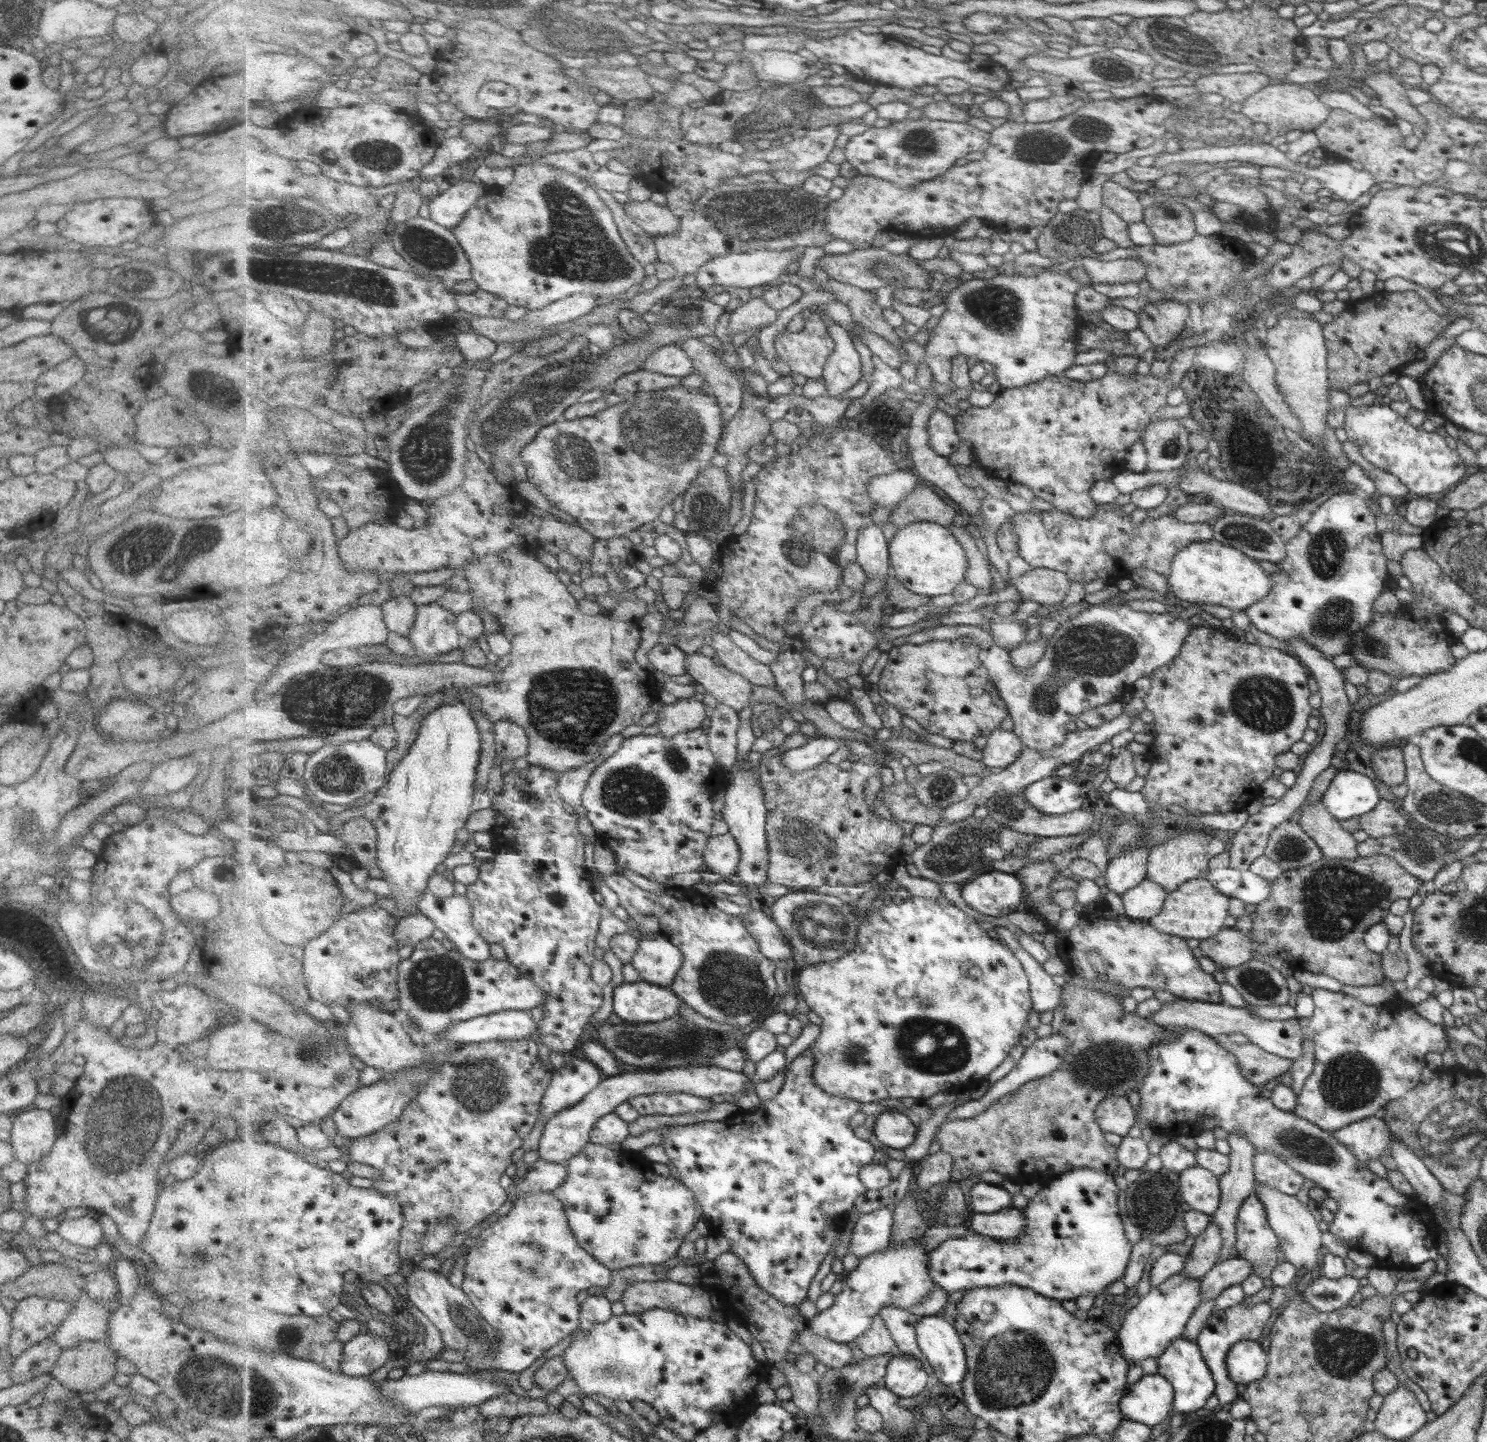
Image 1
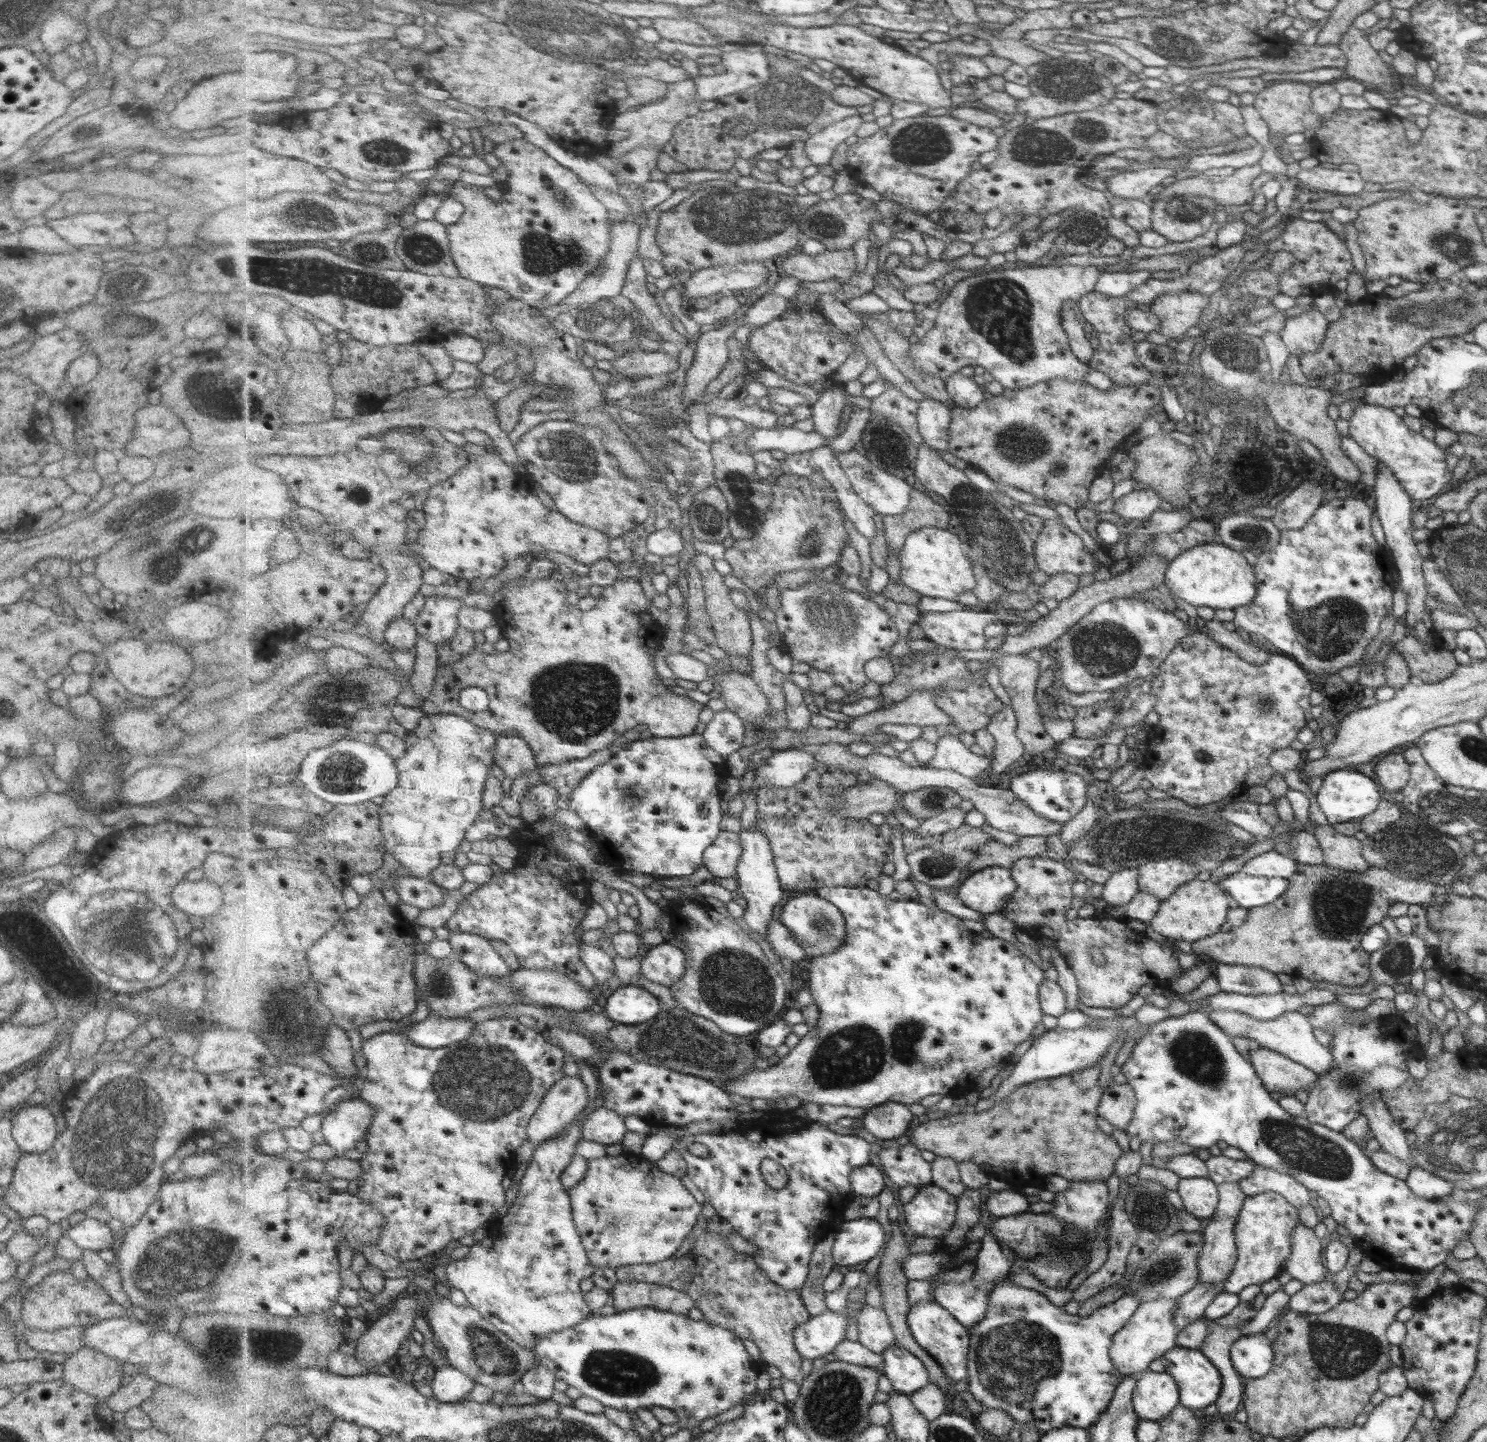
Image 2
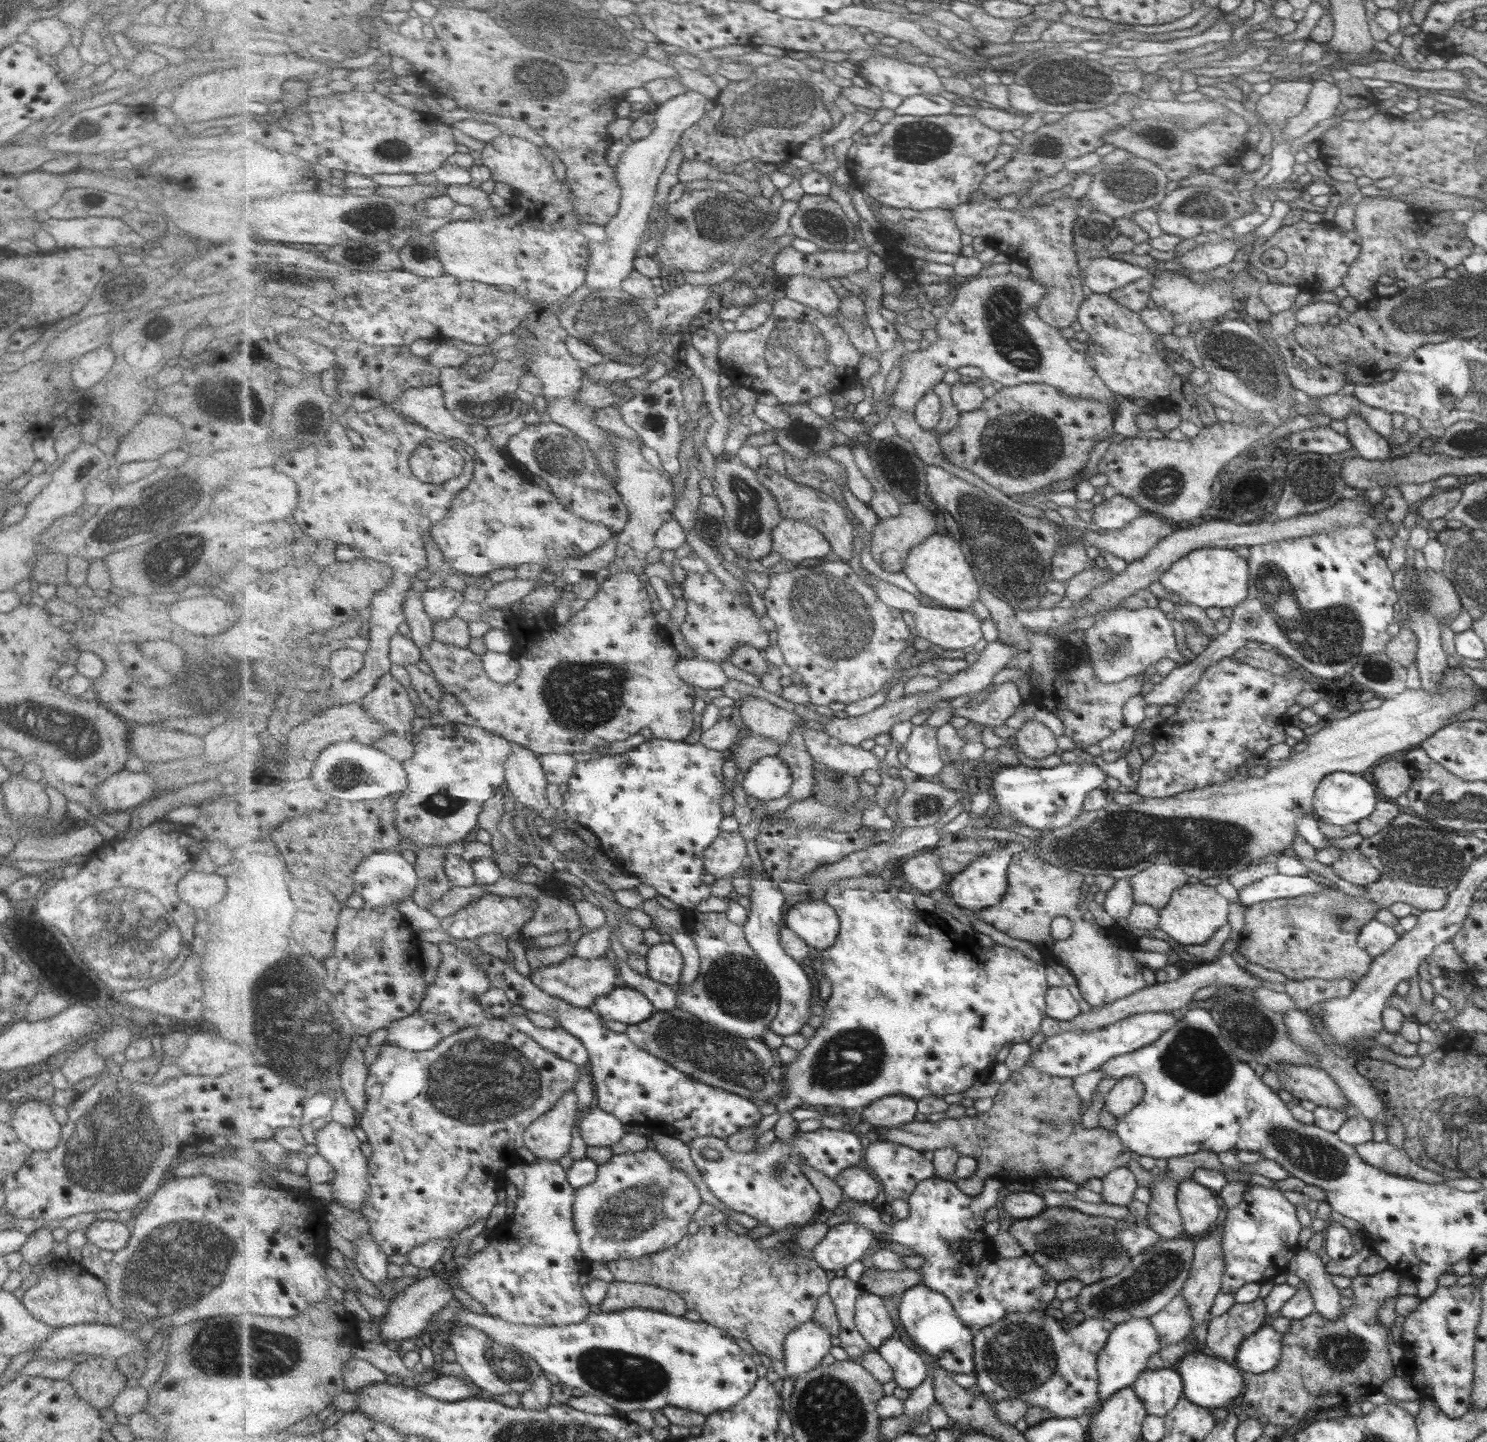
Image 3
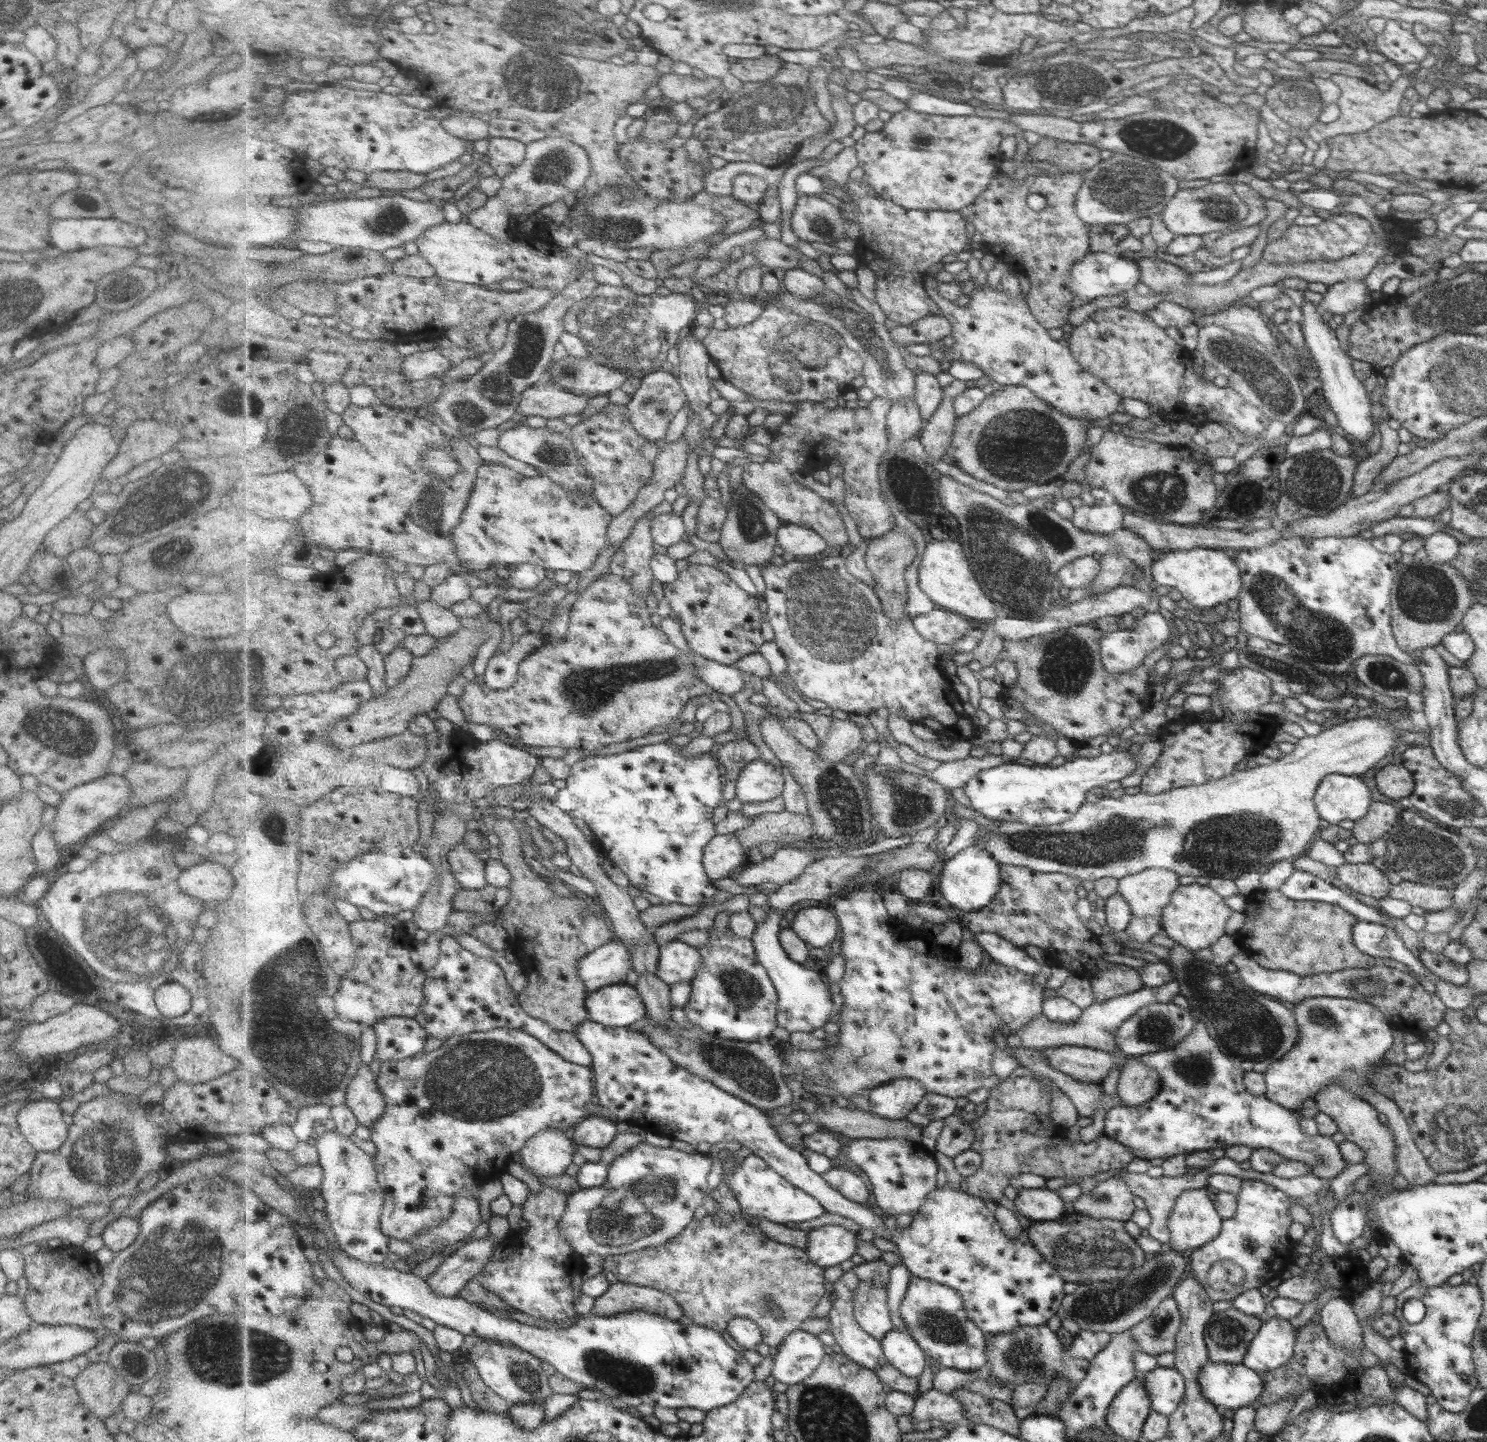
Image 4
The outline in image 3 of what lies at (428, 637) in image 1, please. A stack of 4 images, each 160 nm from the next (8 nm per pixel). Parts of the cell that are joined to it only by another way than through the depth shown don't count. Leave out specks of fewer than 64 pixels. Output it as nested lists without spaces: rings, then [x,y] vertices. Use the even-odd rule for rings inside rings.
[[[452,588],[428,589],[422,594],[428,614],[436,620],[448,620],[457,616],[458,609],[465,604],[464,591]]]

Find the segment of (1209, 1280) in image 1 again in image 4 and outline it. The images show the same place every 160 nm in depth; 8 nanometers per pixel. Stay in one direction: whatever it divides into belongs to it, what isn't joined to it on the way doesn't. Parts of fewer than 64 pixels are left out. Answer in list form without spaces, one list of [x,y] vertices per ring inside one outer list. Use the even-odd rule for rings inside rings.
[[[1172,1296],[1165,1298],[1157,1309],[1129,1331],[1137,1339],[1138,1350],[1157,1356],[1173,1352],[1181,1325],[1181,1314]]]

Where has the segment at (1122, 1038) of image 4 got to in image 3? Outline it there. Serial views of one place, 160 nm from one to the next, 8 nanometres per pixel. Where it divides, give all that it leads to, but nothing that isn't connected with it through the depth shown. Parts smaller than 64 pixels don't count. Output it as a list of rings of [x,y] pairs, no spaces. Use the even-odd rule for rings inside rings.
[[[1183,1011],[1166,1013],[1152,1012],[1140,1015],[1133,1015],[1110,1026],[1099,1028],[1096,1032],[1062,1032],[1050,1036],[1036,1050],[1033,1057],[1033,1068],[1037,1068],[1046,1074],[1060,1078],[1074,1078],[1092,1070],[1099,1070],[1106,1061],[1122,1054],[1129,1054],[1134,1050],[1138,1050],[1152,1044],[1154,1040],[1158,1040],[1166,1030],[1172,1028]]]

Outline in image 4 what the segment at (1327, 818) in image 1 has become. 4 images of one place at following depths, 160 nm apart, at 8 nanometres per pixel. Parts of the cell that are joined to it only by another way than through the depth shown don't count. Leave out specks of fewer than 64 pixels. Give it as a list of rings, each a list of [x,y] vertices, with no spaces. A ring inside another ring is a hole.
[[[1371,862],[1362,864],[1344,863],[1337,866],[1337,878],[1350,890],[1381,899],[1392,889],[1390,879]]]

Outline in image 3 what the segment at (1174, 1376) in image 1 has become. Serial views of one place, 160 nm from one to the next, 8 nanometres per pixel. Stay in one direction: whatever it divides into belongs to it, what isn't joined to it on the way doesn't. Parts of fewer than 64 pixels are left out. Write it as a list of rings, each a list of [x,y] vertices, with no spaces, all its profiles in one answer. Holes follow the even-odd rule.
[[[1186,1353],[1177,1362],[1174,1369],[1179,1371],[1183,1378],[1185,1387],[1184,1397],[1198,1406],[1226,1408],[1243,1391],[1245,1374],[1237,1367],[1228,1365],[1228,1362],[1216,1359],[1216,1357],[1211,1357],[1205,1353]]]

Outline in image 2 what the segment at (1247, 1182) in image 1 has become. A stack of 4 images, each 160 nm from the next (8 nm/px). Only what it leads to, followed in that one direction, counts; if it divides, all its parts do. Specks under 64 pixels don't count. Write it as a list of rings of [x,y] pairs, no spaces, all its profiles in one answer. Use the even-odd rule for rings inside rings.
[[[1239,1182],[1218,1184],[1217,1189],[1220,1191],[1220,1204],[1217,1206],[1217,1212],[1209,1219],[1205,1231],[1202,1232],[1205,1236],[1205,1246],[1201,1250],[1197,1263],[1198,1271],[1200,1272],[1200,1282],[1210,1283],[1212,1286],[1222,1285],[1224,1280],[1228,1280],[1237,1265],[1236,1224],[1247,1197]]]

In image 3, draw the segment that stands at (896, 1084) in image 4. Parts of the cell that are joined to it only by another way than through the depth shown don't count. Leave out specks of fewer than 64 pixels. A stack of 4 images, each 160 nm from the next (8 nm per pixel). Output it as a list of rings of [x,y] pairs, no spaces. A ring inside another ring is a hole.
[[[907,1094],[889,1096],[864,1110],[863,1119],[874,1128],[896,1128],[916,1121],[919,1101]]]

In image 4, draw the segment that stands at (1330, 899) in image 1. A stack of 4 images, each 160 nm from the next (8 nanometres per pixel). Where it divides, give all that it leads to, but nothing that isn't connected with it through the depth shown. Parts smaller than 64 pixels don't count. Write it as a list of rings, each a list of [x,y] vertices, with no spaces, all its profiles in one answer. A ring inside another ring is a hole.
[[[1400,881],[1398,884],[1393,884],[1387,896],[1405,900],[1412,906],[1420,906],[1428,913],[1446,910],[1453,903],[1452,889],[1410,881]],[[1277,889],[1254,890],[1246,897],[1245,922],[1236,934],[1240,934],[1242,947],[1246,950],[1247,955],[1267,970],[1286,970],[1300,977],[1310,977],[1350,968],[1372,968],[1379,963],[1379,960],[1373,956],[1358,950],[1353,941],[1353,926],[1359,920],[1341,906],[1316,901],[1295,901],[1286,898],[1286,895]]]

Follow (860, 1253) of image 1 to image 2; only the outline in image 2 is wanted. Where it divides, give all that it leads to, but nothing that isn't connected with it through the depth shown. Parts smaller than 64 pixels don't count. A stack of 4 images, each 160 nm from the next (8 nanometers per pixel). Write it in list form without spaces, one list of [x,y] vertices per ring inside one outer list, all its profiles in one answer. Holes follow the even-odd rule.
[[[875,1217],[844,1222],[838,1229],[834,1260],[840,1266],[862,1267],[874,1260],[886,1244],[886,1228]]]

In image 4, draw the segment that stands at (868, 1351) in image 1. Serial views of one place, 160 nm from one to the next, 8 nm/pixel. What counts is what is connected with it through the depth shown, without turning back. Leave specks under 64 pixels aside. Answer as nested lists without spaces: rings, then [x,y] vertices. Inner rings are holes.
[[[863,1282],[855,1296],[857,1319],[864,1329],[882,1341],[895,1330],[889,1307],[889,1289]]]

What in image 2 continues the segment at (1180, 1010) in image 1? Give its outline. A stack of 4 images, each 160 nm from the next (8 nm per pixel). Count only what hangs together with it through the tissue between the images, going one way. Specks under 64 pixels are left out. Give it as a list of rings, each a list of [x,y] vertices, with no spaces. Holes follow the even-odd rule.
[[[1234,1010],[1209,1012],[1209,1016],[1210,1020],[1218,1024],[1218,1027],[1222,1028],[1222,1031],[1231,1038],[1246,1037],[1246,1039],[1252,1039],[1257,1047],[1276,1052],[1316,1074],[1334,1068],[1334,1059],[1330,1055],[1330,1050],[1322,1047],[1314,1037],[1314,1028],[1310,1026],[1309,1016],[1302,1016],[1297,1011],[1286,1012],[1280,1018],[1268,1020],[1268,1022],[1262,1022],[1262,1020],[1247,1016],[1242,1012],[1234,1012]]]

